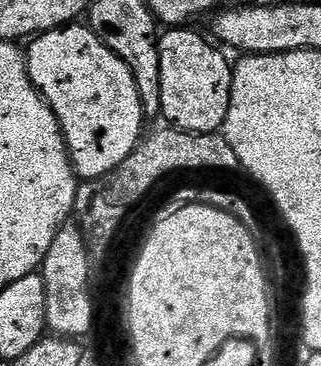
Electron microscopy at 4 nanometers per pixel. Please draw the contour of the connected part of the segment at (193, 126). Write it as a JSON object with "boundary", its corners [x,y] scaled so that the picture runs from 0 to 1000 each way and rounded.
{"boundary":[[[542,71],[492,101],[505,281],[498,317],[517,325],[520,342],[564,361],[679,361],[704,333],[723,268],[729,191],[720,167],[704,167],[707,145],[676,117],[651,120],[623,90],[598,79],[592,71]]]}

